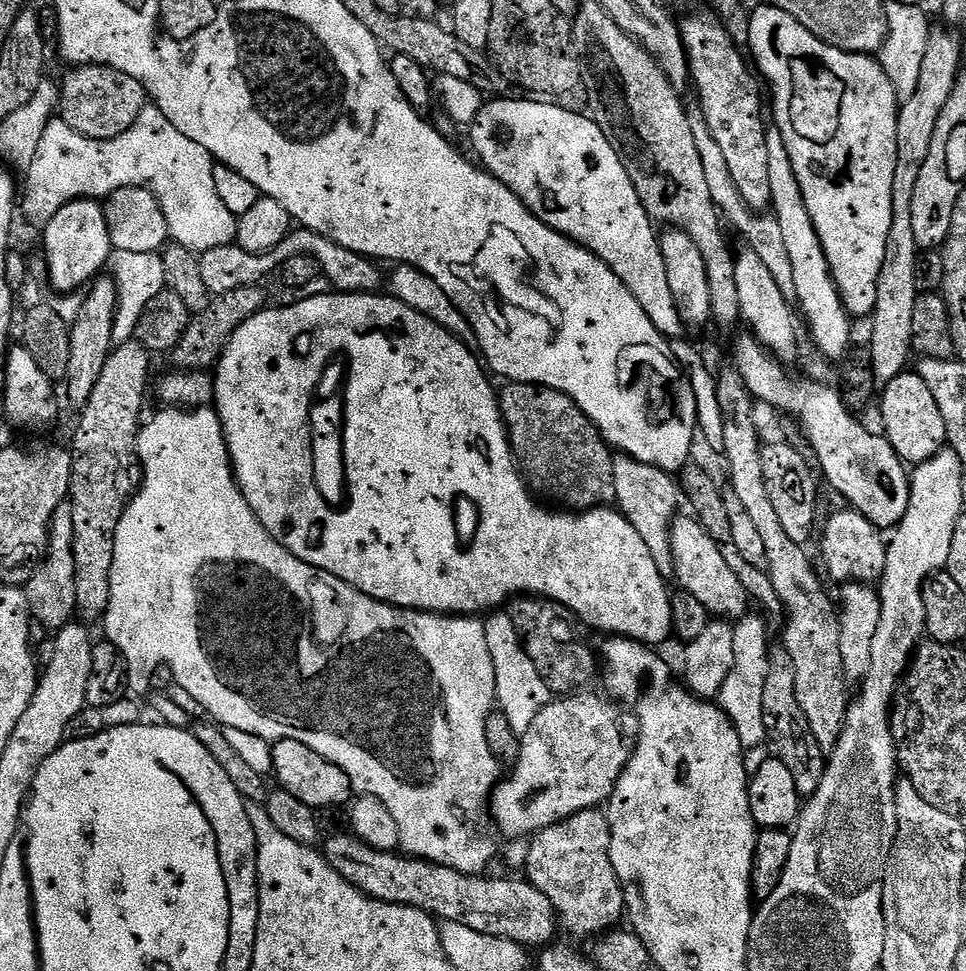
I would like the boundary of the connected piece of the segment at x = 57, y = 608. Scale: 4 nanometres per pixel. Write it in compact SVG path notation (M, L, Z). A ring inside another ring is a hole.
M71 503L58 506L52 519L50 539L44 565L26 583L28 611L35 623L44 628L59 630L77 615L76 611L76 566L74 562L74 518Z

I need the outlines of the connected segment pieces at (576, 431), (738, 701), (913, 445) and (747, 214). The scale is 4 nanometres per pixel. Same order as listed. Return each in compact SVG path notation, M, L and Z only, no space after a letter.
M505 383L499 389L500 413L504 419L504 429L508 432L508 441L512 444L512 455L531 491L564 504L565 509L577 513L589 512L591 508L603 508L615 505L614 494L614 452L600 429L582 414L582 410L565 392L543 388L541 384Z
M745 614L734 624L734 666L722 685L718 703L730 718L734 730L738 730L738 738L746 750L752 750L767 741L766 722L762 714L762 690L766 686L766 670L768 669L768 628L764 625L765 617Z
M914 370L898 374L889 384L883 385L879 393L880 420L884 423L883 435L888 437L890 446L899 454L905 465L915 466L926 462L948 444L946 422L942 419L942 410L930 394L930 386Z
M698 106L687 109L690 130L694 130L694 146L698 146L698 158L702 158L702 170L706 173L706 186L710 186L710 198L714 198L716 207L719 208L721 217L728 220L744 235L746 246L762 258L762 263L770 270L774 282L778 282L778 290L788 301L796 300L794 288L794 266L790 266L790 254L786 252L786 241L782 235L782 226L776 221L775 215L757 214L752 207L738 194L738 186L734 186L734 178L730 178L730 170L726 167L726 158L718 142L710 134L710 126L706 126L706 118Z

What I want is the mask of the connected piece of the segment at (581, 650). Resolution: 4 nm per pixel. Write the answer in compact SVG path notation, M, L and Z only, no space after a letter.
M516 598L511 601L510 615L526 654L530 654L530 662L538 666L549 693L576 694L587 689L584 687L592 675L597 675L598 656L588 645L589 633L565 604L543 598Z

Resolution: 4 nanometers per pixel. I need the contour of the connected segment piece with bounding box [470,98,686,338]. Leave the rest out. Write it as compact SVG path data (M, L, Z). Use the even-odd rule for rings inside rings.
M508 98L489 99L470 126L472 148L480 155L479 163L492 177L504 183L546 226L588 248L606 262L606 266L622 278L630 294L638 298L638 306L646 310L646 318L654 322L665 338L683 337L686 325L678 314L678 306L674 306L670 282L666 282L666 266L662 262L660 236L655 232L654 221L646 214L638 190L634 190L634 182L630 182L630 174L626 174L614 146L610 146L596 121L587 115L579 116L568 108L559 108L556 102L541 102L536 98L504 99Z

